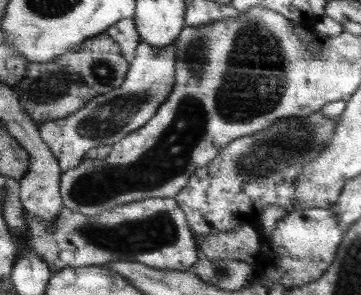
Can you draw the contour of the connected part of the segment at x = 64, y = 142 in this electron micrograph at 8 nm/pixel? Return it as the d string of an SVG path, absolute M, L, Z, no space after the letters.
M142 40L136 48L136 57L129 62L128 73L122 85L107 94L91 99L83 110L65 119L44 123L39 128L44 144L54 153L63 171L70 170L84 160L90 149L104 145L114 146L120 139L140 130L172 93L176 79L176 44L156 48Z

